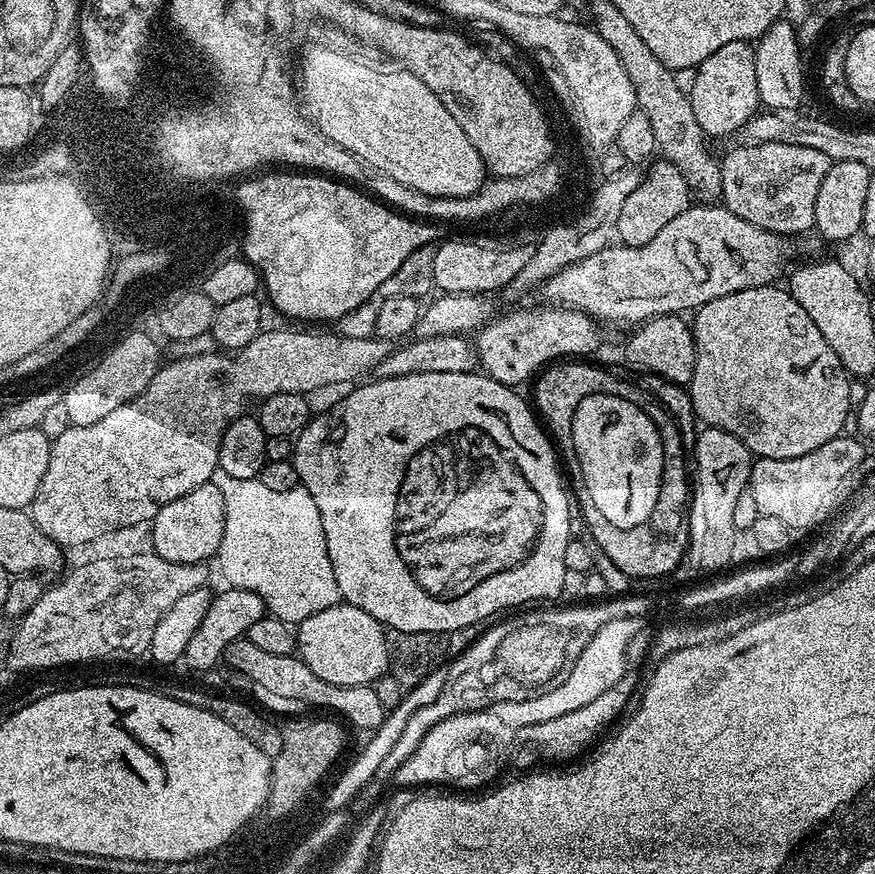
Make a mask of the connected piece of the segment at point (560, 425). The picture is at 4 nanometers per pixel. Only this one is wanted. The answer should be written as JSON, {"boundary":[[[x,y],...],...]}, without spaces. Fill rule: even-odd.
{"boundary":[[[556,362],[545,367],[534,380],[534,385],[536,384],[534,408],[549,437],[554,441],[555,447],[562,453],[562,468],[570,481],[571,495],[578,498],[579,519],[584,519],[581,520],[583,527],[588,528],[592,540],[598,542],[598,546],[602,546],[608,544],[608,540],[604,540],[606,518],[602,518],[602,514],[598,514],[598,506],[594,506],[594,501],[590,498],[590,490],[586,490],[586,482],[582,478],[582,470],[572,441],[574,410],[578,410],[578,402],[582,402],[582,398],[590,398],[590,394],[605,392],[611,396],[630,400],[633,399],[634,393],[632,393],[630,381],[623,380],[622,377],[615,376],[614,373],[607,372],[606,369],[599,368],[596,364],[588,363],[592,362]],[[570,479],[572,479],[572,484]]]}

